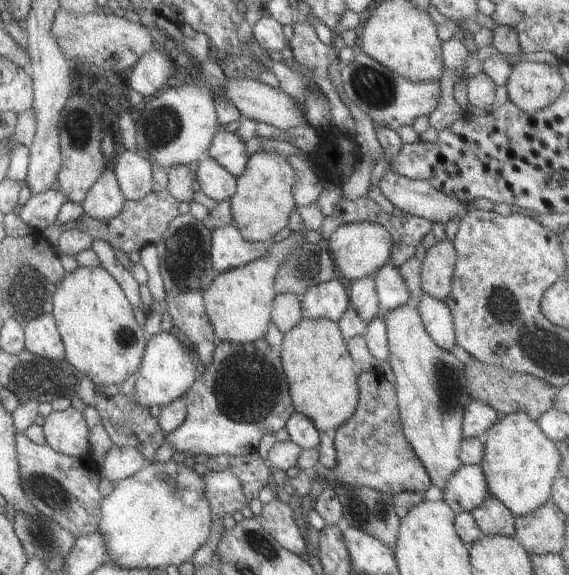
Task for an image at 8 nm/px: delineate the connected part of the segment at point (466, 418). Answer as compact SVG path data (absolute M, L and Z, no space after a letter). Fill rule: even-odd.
M470 400L463 410L461 433L464 437L482 439L485 430L488 430L499 417L500 415L490 406Z

